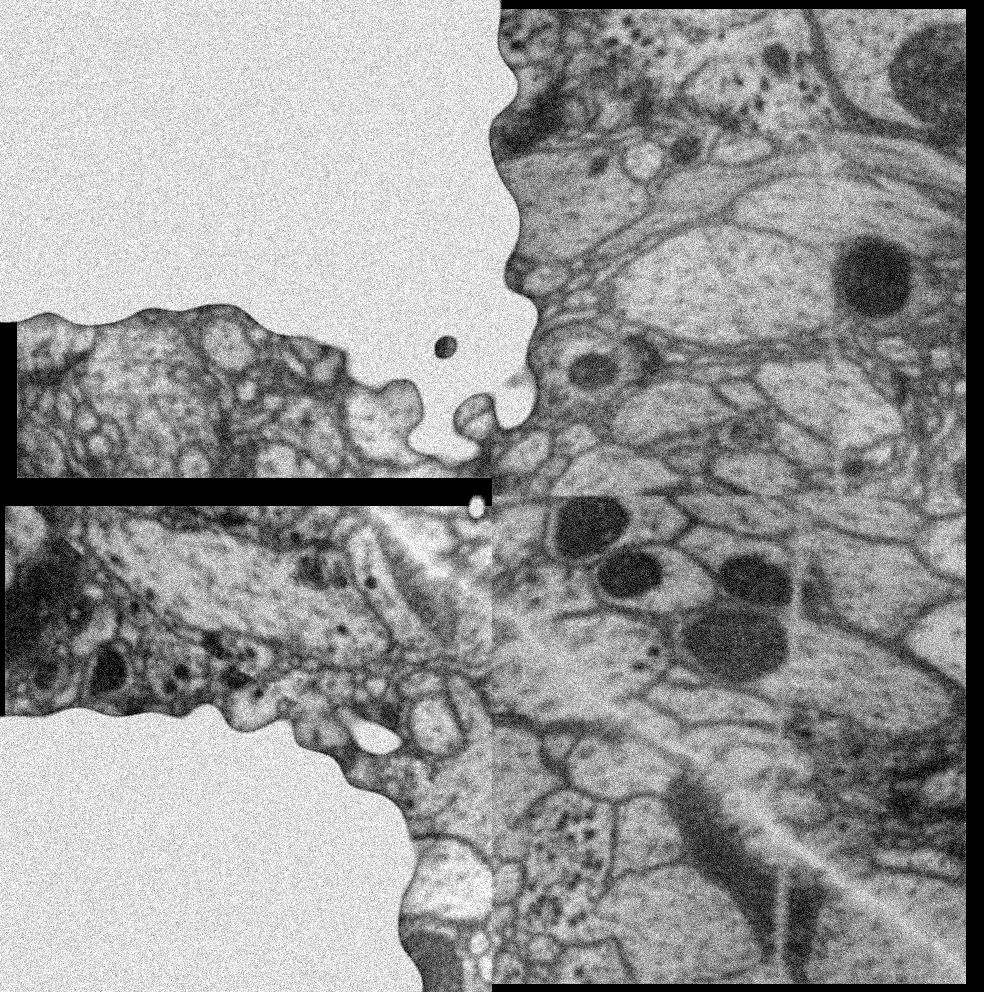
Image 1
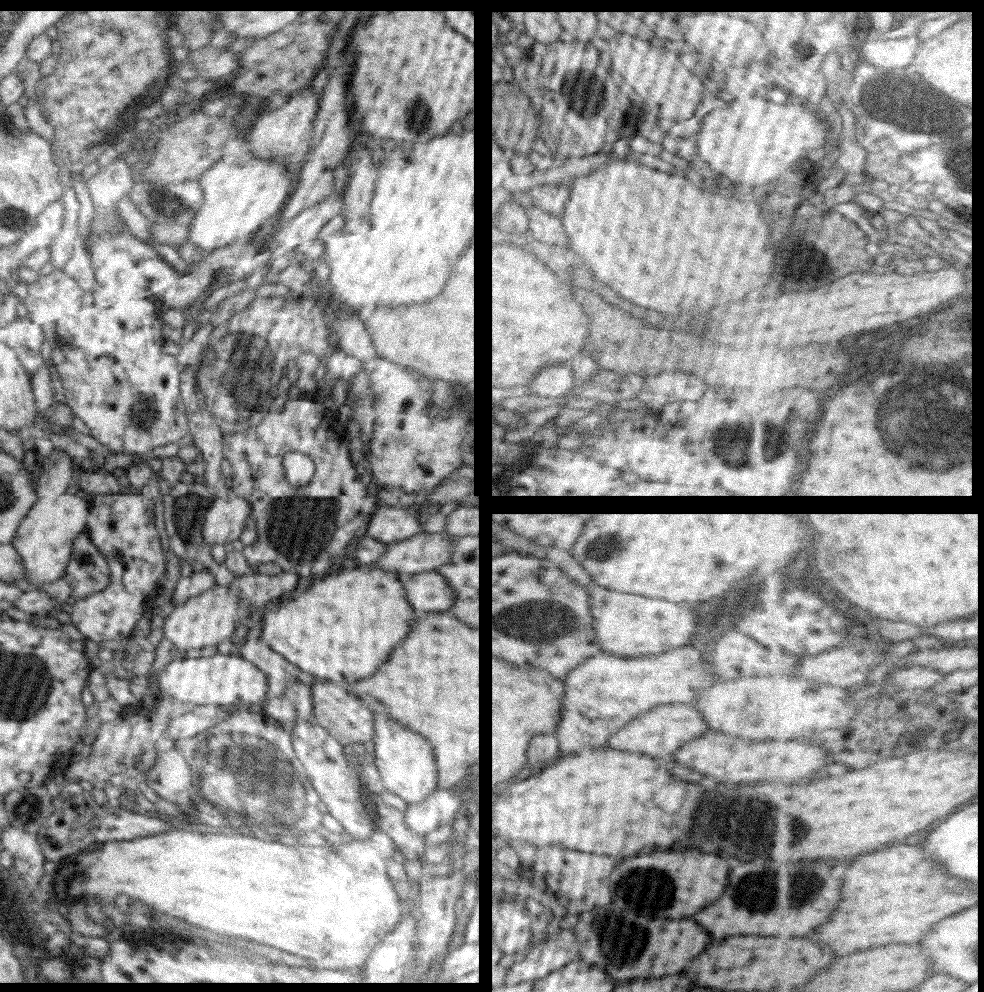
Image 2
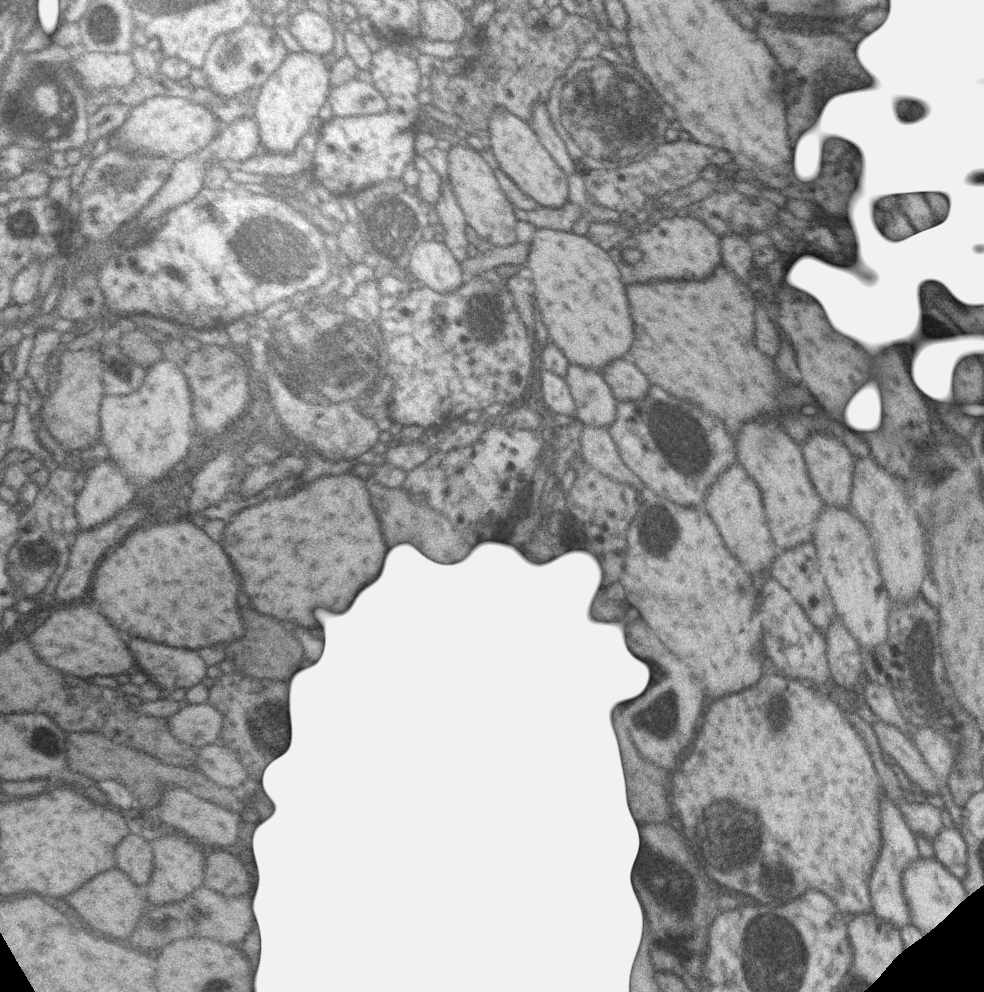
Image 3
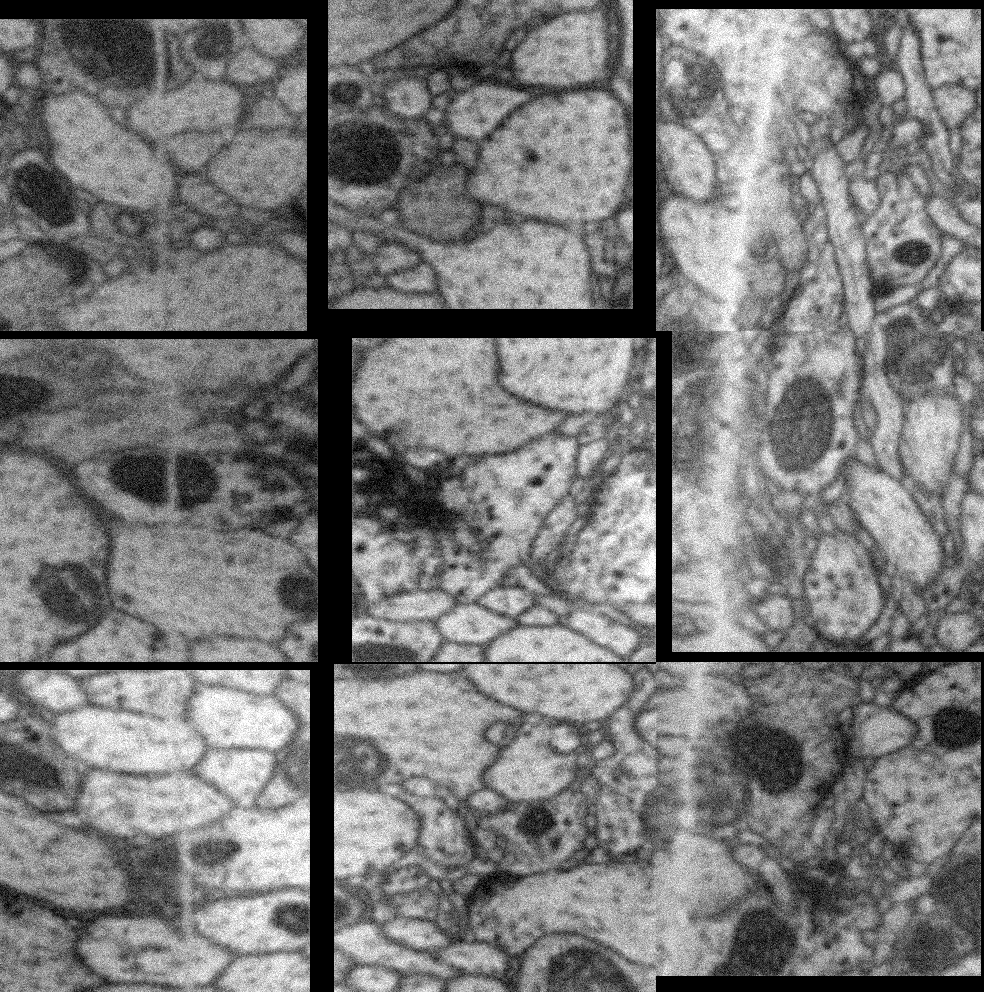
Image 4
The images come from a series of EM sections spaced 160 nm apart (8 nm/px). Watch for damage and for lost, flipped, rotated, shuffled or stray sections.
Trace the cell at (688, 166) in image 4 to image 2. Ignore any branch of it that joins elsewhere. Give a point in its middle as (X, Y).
(280, 132)

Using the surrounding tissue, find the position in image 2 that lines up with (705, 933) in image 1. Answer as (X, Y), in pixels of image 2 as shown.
(692, 535)

